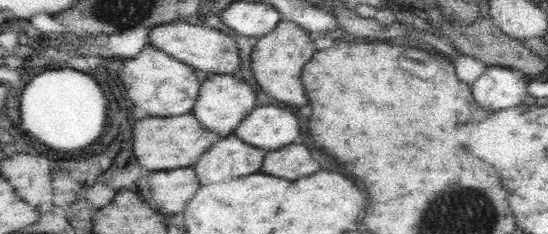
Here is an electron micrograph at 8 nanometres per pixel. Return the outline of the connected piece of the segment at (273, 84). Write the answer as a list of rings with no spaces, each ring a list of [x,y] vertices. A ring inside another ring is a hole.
[[[281,19],[272,32],[261,36],[252,49],[251,66],[252,76],[256,84],[274,100],[286,102],[292,106],[306,106],[306,96],[301,81],[303,66],[312,58],[317,48],[313,43],[312,35],[295,22]]]

